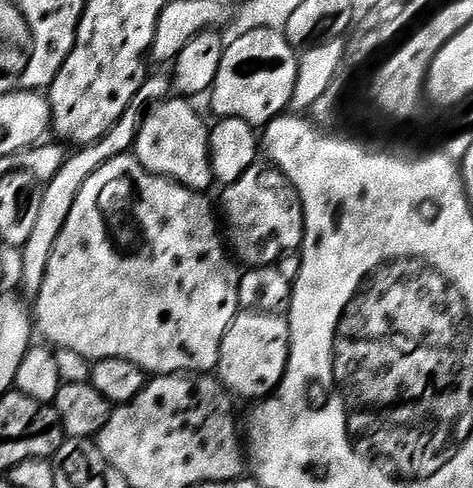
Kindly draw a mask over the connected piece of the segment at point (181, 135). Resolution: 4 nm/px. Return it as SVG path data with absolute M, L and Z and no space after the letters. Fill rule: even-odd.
M172 96L159 102L144 117L142 128L136 137L134 156L140 161L142 168L151 174L179 182L187 190L208 192L208 189L214 186L208 147L210 126L200 119L199 112L192 105L193 103L183 96Z

